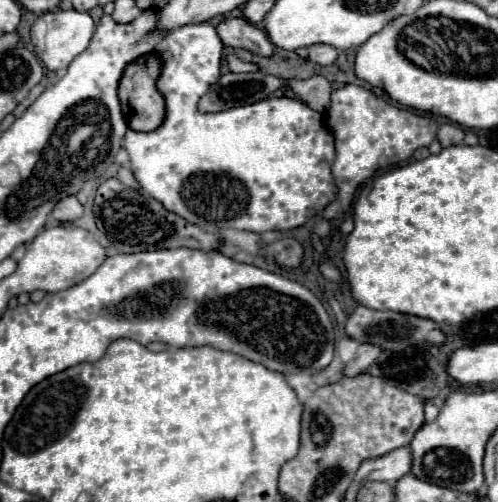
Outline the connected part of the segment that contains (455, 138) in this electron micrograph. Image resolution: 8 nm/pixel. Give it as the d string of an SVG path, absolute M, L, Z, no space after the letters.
M445 123L439 127L437 131L437 139L441 143L441 147L451 147L451 145L461 145L463 139L465 139L465 131L457 125L451 125L451 123Z

